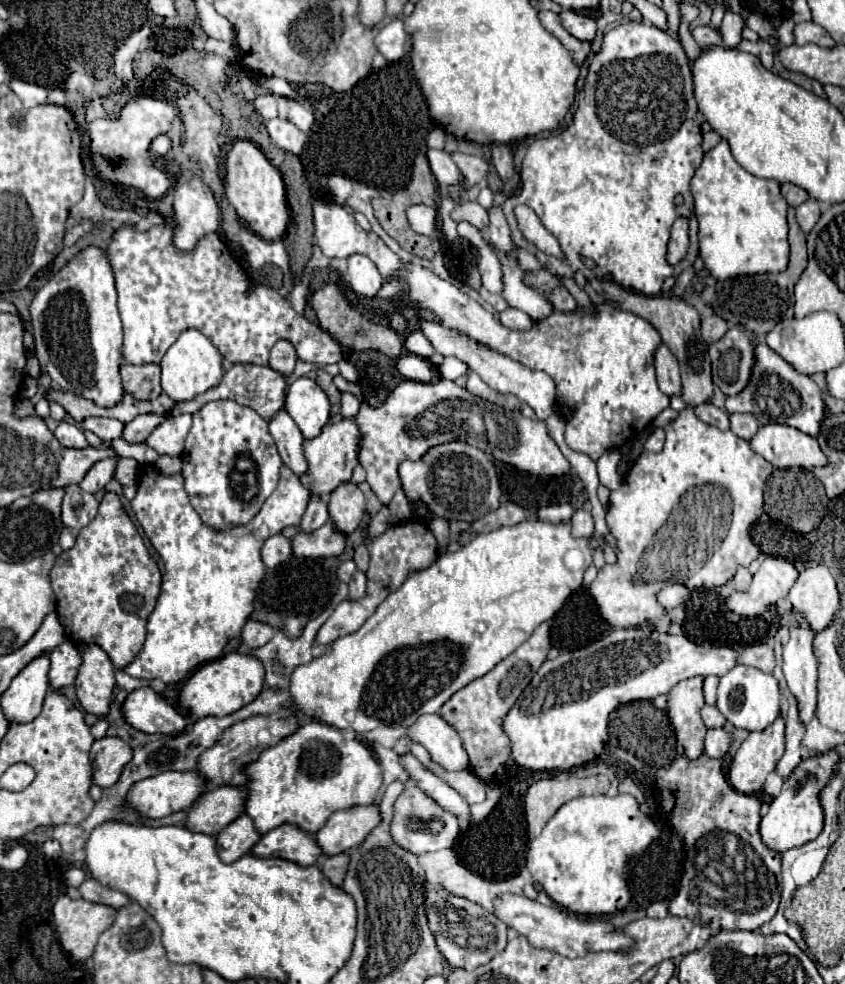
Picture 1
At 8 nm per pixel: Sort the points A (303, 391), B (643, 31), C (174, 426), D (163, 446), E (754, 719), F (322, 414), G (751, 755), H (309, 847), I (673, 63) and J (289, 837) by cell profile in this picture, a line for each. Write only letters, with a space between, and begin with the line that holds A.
A F
B I
C D
E
G
H J

